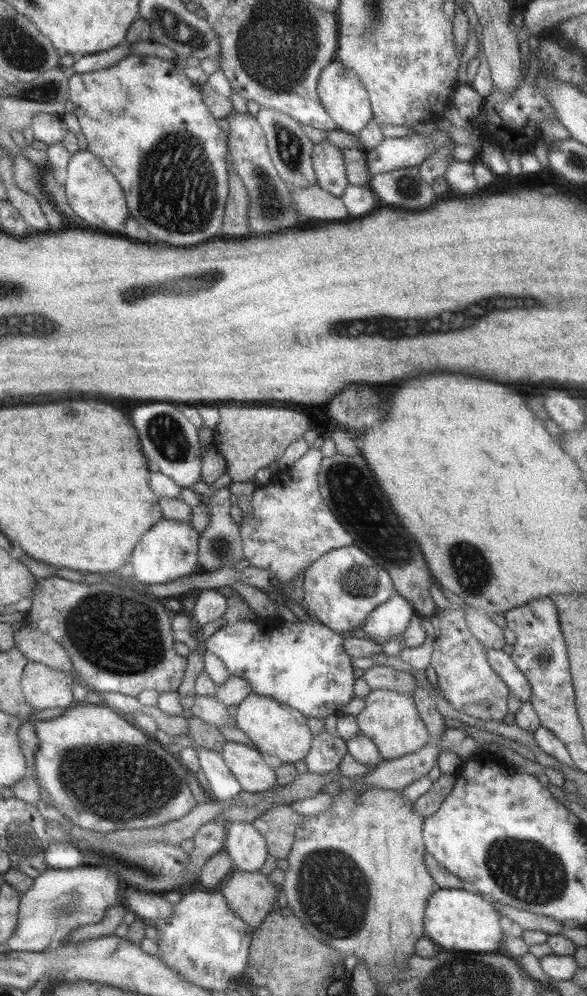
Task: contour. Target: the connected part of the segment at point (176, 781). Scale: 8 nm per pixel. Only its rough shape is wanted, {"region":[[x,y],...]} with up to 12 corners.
{"region":[[113,709],[31,721],[37,783],[109,833],[196,806],[185,768]]}

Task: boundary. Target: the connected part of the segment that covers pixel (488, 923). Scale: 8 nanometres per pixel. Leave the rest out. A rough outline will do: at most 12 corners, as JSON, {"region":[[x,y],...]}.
{"region":[[470,888],[427,899],[424,936],[441,949],[493,953],[496,905]]}

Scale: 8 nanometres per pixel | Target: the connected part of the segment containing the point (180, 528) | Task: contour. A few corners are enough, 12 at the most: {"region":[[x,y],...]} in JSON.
{"region":[[161,518],[131,554],[131,580],[163,584],[197,570],[198,532]]}

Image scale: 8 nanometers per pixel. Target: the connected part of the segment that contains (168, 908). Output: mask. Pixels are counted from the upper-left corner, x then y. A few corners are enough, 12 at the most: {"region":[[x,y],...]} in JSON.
{"region":[[125,888],[127,910],[149,923],[167,919],[162,894]]}

